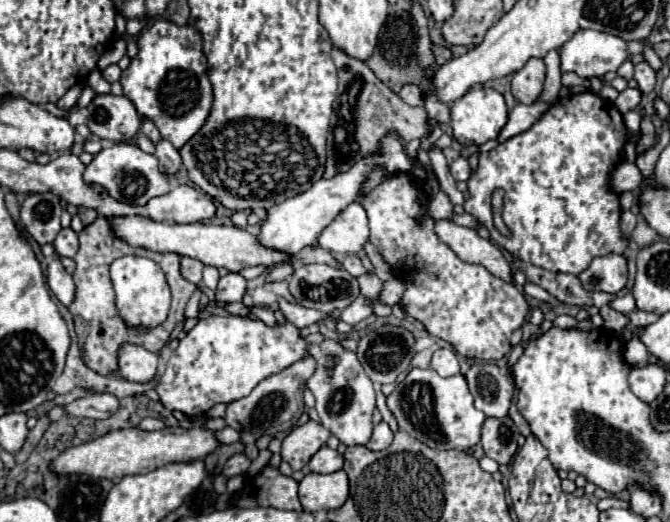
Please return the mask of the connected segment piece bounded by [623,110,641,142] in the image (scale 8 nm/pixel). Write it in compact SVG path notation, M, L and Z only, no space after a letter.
M631 110L631 112L627 112L627 114L623 116L623 120L625 120L627 130L631 132L631 142L635 142L635 136L637 136L637 132L639 132L639 122L641 122L641 116L639 116L635 110Z

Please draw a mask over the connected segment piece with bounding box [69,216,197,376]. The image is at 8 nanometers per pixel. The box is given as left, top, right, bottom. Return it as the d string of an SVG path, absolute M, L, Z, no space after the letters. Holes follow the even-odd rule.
M97 216L97 220L93 224L85 226L79 232L79 242L81 242L81 246L79 246L79 252L75 256L77 268L73 272L77 294L75 294L75 300L69 306L69 310L73 314L75 330L77 330L77 336L81 340L81 350L83 350L85 364L91 370L107 376L107 374L117 370L117 354L119 354L119 344L121 342L139 344L149 352L159 352L169 342L169 336L171 336L173 328L177 326L177 322L185 320L183 312L185 312L187 300L191 298L191 294L195 292L197 286L181 276L181 272L179 272L181 256L175 256L173 252L161 254L161 252L151 252L147 248L129 246L125 240L119 240L115 236L115 232L111 232L111 222L107 218L103 218L103 216ZM131 250L133 250L135 256L147 256L153 262L157 262L163 268L165 276L167 276L167 282L169 282L169 288L171 288L171 294L173 294L173 302L171 302L171 312L169 312L167 320L157 328L127 326L123 322L123 318L119 316L119 312L117 312L115 292L113 292L113 284L111 284L111 278L109 278L109 266L111 266L113 260L117 260L117 258L121 258L125 254L131 254Z

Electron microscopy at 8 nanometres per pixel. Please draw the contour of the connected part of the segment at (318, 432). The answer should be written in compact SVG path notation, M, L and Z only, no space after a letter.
M309 420L303 426L293 428L281 442L281 458L293 468L301 470L311 456L327 442L329 430L313 420Z

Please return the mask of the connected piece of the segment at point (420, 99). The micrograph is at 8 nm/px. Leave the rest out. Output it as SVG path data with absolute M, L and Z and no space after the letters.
M415 84L403 86L403 88L399 90L399 98L401 98L403 102L407 102L409 106L423 106L423 104L425 104L425 94L423 94L423 90L421 90L419 86L415 86Z

